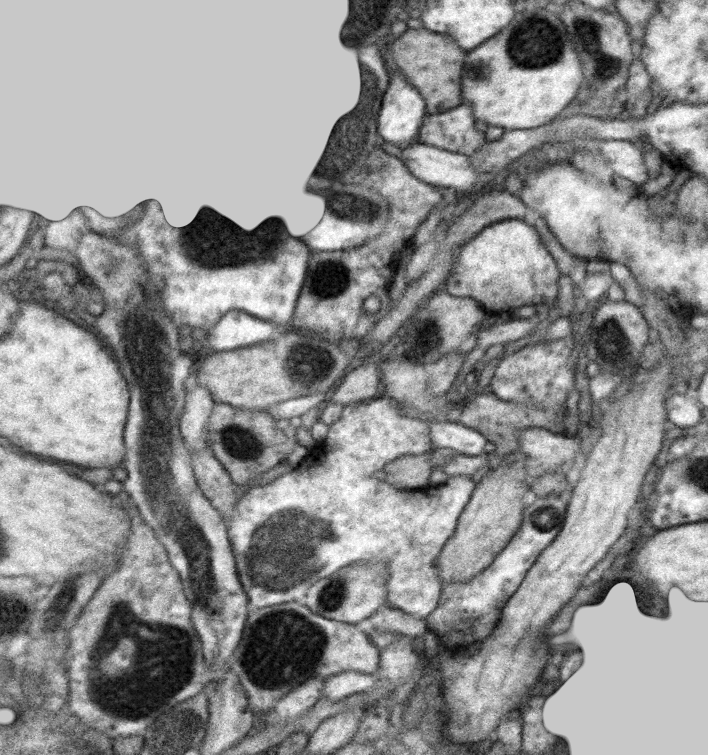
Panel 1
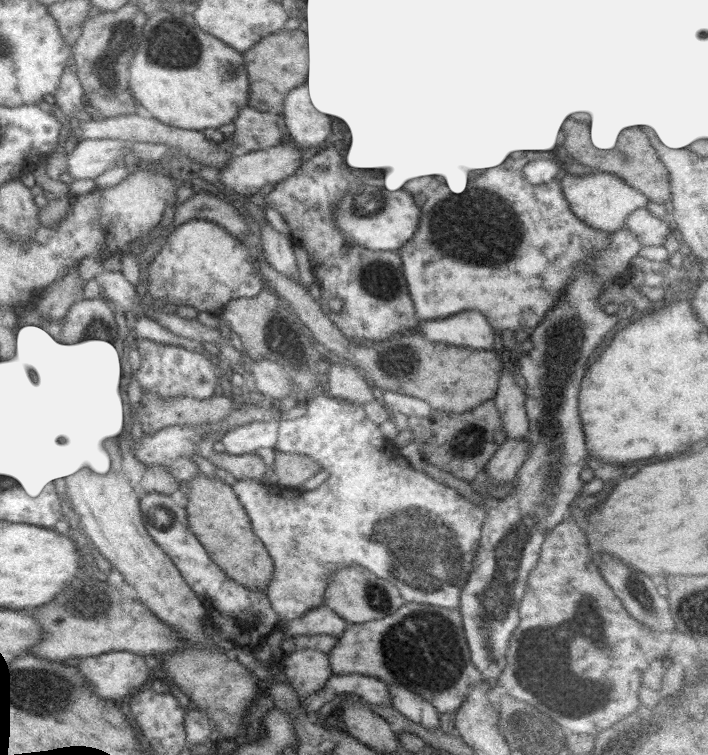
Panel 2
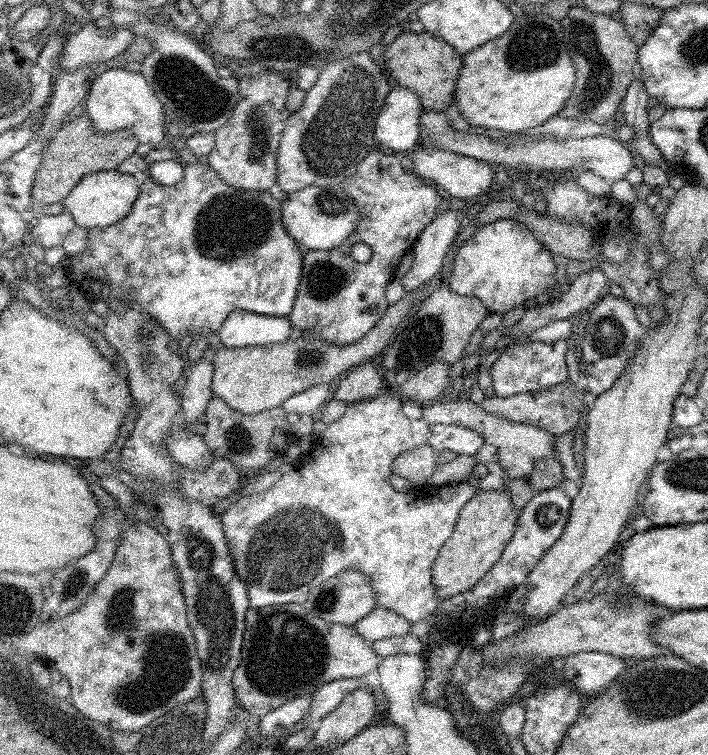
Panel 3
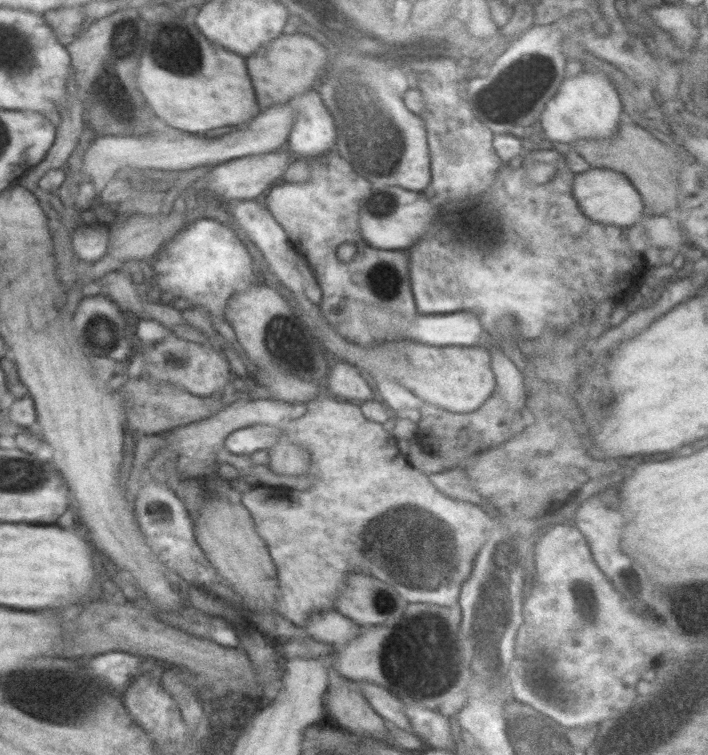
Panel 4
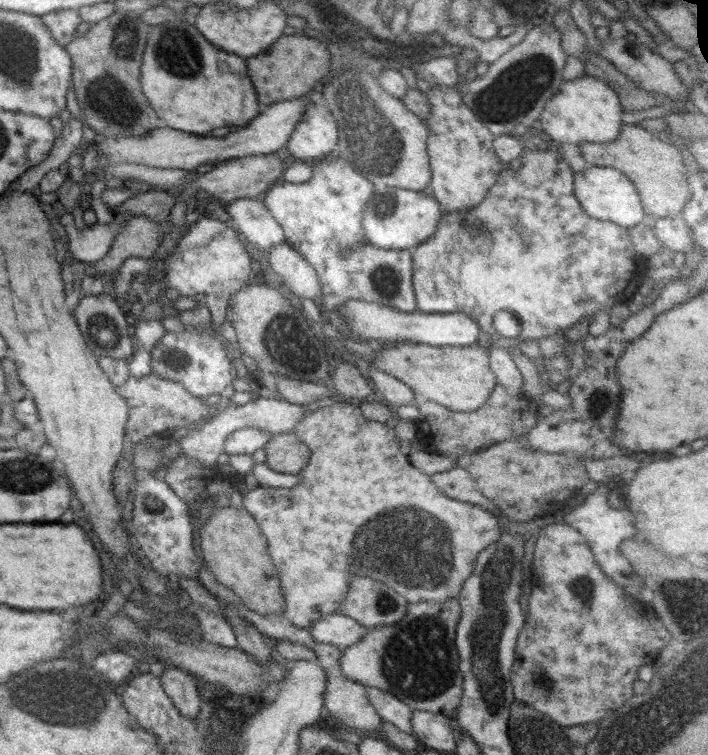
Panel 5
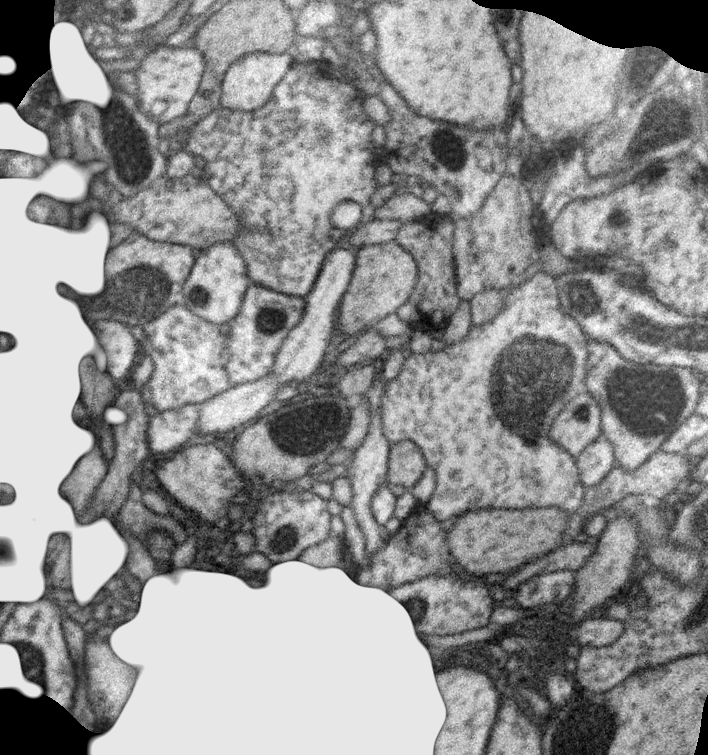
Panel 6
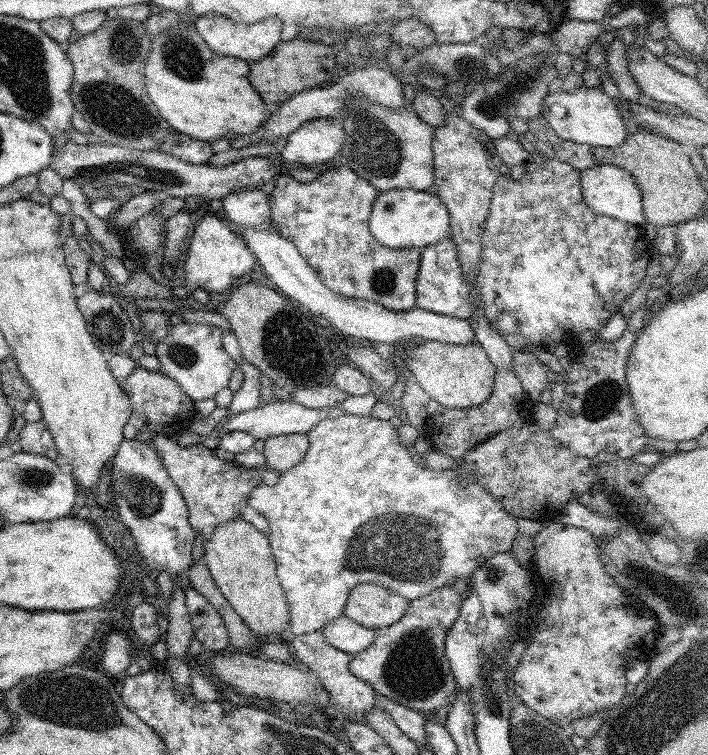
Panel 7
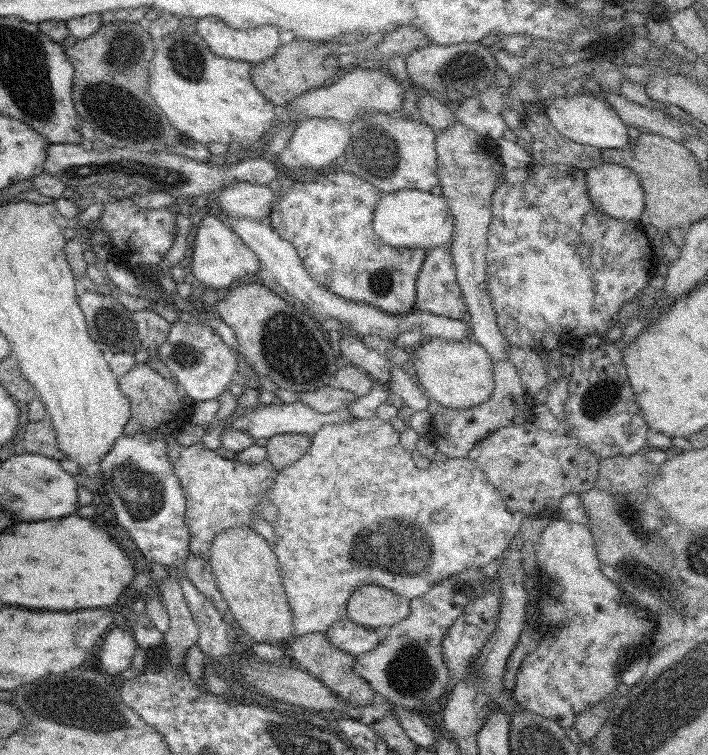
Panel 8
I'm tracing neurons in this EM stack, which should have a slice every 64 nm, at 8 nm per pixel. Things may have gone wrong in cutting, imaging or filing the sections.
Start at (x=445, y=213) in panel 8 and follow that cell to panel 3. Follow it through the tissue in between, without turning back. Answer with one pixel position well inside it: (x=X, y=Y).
(x=320, y=218)

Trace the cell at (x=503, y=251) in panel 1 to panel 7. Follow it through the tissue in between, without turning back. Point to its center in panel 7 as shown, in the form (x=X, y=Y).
(x=216, y=257)

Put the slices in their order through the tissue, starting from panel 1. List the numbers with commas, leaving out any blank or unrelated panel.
1, 2, 3, 4, 5, 6, 7, 8

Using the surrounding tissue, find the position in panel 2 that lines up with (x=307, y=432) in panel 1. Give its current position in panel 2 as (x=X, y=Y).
(x=400, y=432)

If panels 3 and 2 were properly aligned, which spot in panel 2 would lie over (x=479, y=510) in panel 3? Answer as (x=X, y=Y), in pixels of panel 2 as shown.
(x=228, y=510)

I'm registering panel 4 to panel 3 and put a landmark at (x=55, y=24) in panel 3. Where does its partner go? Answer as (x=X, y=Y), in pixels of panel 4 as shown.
(x=652, y=24)

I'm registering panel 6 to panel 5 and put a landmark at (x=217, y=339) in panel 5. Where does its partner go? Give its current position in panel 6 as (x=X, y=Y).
(x=278, y=498)

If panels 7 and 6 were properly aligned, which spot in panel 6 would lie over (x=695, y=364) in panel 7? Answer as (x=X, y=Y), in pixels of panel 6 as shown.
(x=439, y=47)

